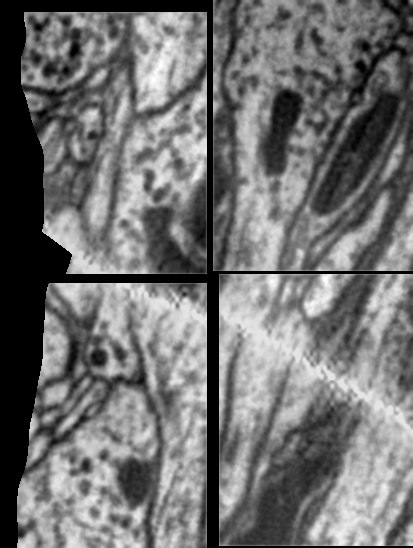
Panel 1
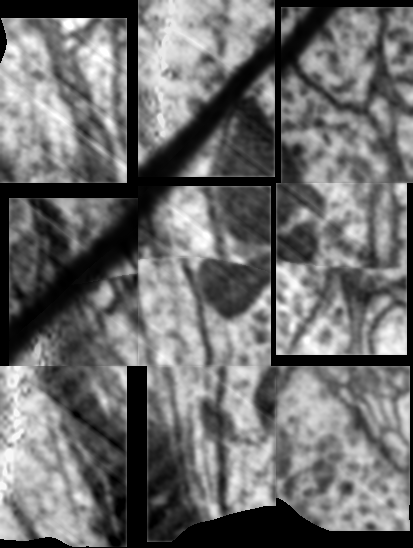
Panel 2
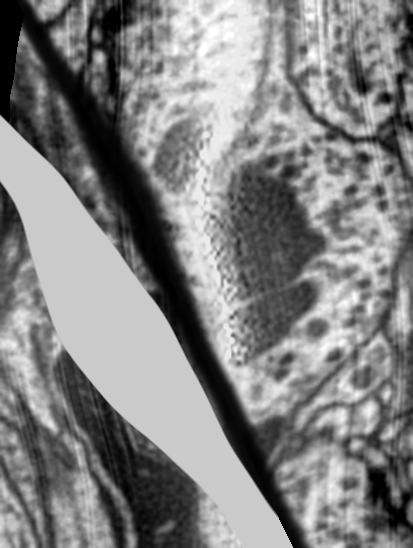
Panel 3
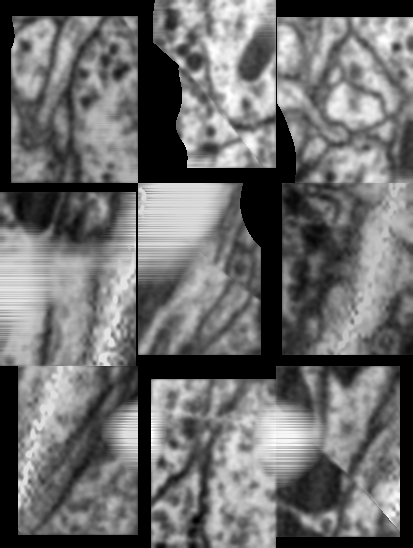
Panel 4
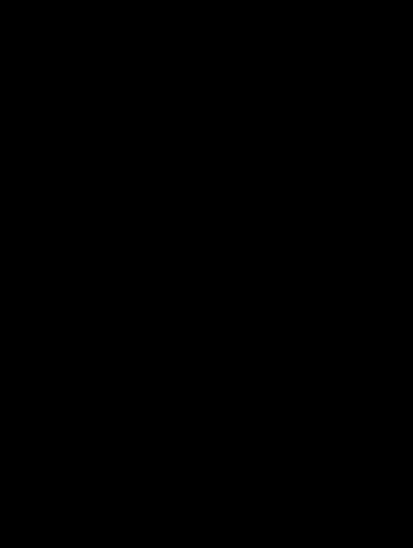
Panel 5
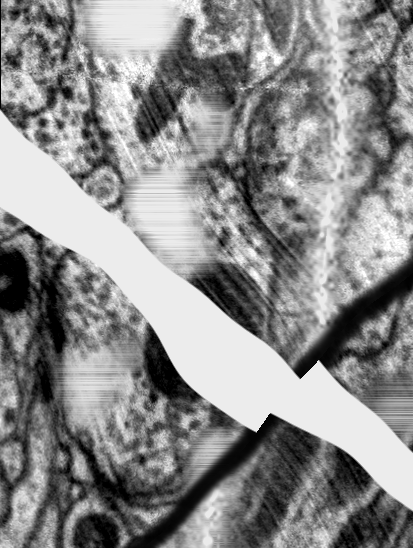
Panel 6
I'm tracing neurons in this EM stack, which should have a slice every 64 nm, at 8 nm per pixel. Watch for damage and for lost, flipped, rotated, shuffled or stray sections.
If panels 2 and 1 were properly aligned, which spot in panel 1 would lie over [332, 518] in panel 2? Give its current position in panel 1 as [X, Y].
[81, 539]

